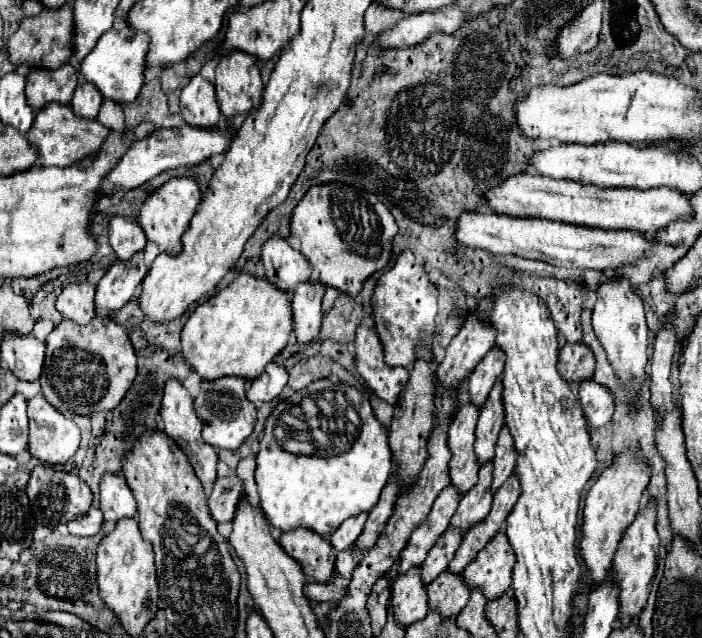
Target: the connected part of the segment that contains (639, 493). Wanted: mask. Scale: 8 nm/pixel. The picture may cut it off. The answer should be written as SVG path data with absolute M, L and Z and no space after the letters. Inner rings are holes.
M629 451L621 453L613 459L613 465L605 469L595 485L591 487L585 509L583 509L583 525L581 525L581 557L591 573L591 589L595 589L609 573L609 567L613 563L613 555L619 547L619 541L623 537L623 531L633 523L639 511L639 503L643 497L643 491L649 483L649 469L641 467L641 461L637 461Z

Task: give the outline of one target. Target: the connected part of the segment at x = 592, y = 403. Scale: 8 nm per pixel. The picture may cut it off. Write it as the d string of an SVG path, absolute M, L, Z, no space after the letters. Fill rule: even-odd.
M593 381L581 383L579 385L579 403L581 403L583 415L585 415L591 431L597 431L613 415L613 397L599 383L593 383Z

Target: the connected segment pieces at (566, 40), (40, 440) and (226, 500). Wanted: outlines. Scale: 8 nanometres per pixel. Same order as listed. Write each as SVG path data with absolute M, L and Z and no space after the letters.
M595 1L583 9L583 13L579 13L579 17L575 17L569 27L561 29L561 35L557 37L557 51L563 57L583 55L597 45L601 31L601 11L603 3Z
M43 395L29 399L27 415L29 415L29 445L27 445L29 453L43 463L65 465L79 449L79 441L81 441L79 427L71 419L63 417Z
M237 475L219 477L209 495L209 509L215 521L231 521L243 497L243 481Z

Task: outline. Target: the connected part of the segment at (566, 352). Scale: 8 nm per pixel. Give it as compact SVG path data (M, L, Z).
M567 343L559 351L557 369L567 383L581 383L581 381L593 377L595 357L587 345L583 345L583 343L569 345Z

